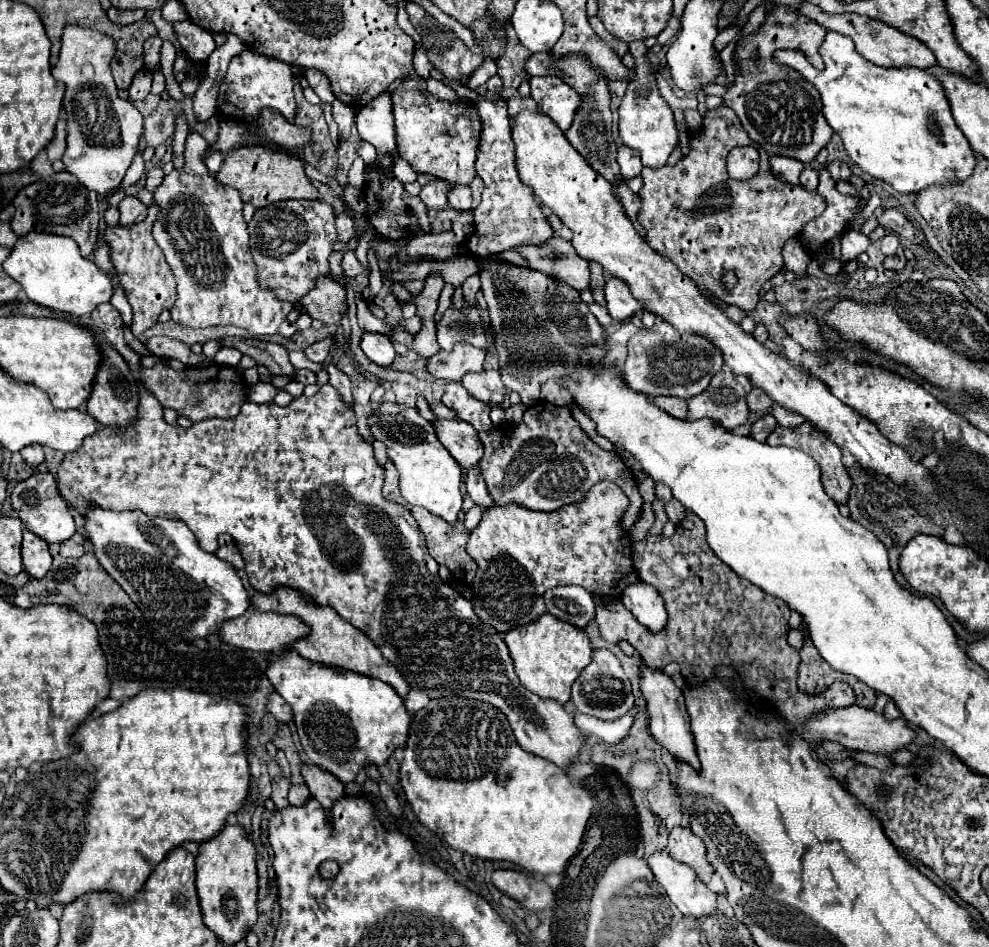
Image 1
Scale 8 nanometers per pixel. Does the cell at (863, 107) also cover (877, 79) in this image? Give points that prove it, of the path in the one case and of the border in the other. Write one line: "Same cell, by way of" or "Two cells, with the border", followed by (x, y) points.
Same cell, by way of (873, 99)

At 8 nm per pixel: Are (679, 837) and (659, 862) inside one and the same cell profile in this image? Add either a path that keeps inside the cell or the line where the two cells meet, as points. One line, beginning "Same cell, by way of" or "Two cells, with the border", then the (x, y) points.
Two cells, with the border (667, 848), (672, 859), (689, 865), (696, 872), (698, 879), (706, 884)

